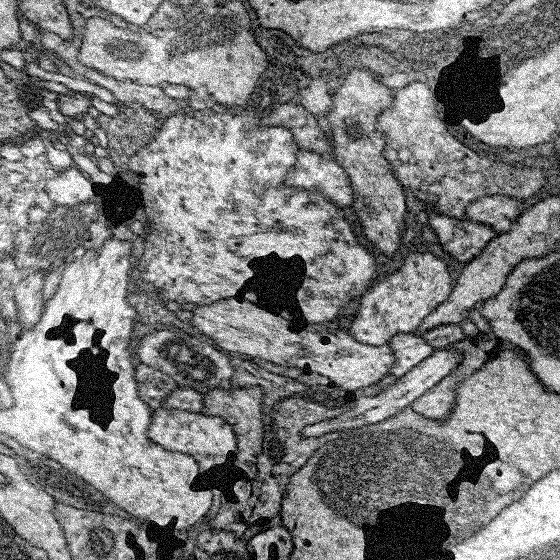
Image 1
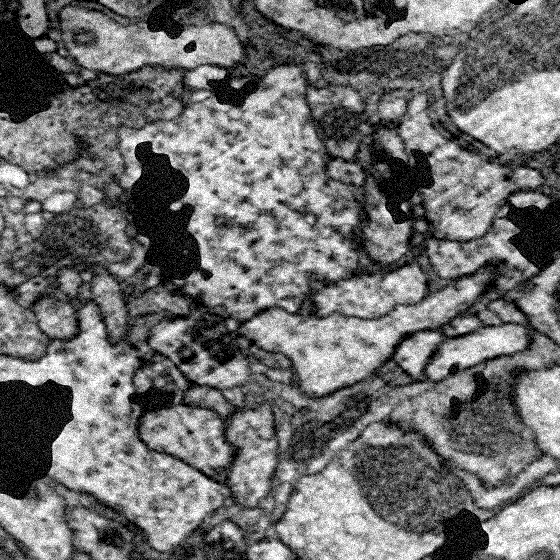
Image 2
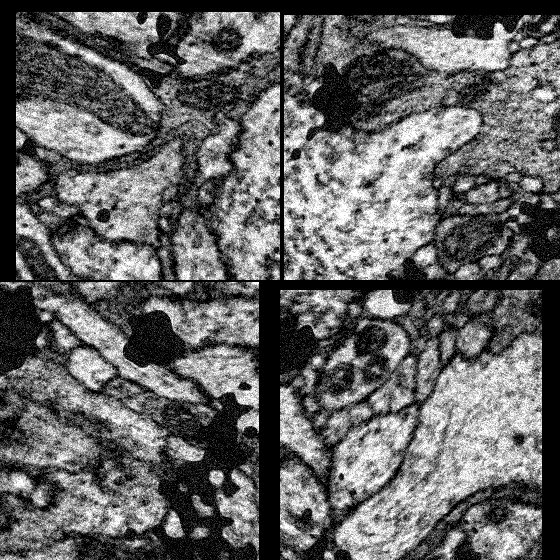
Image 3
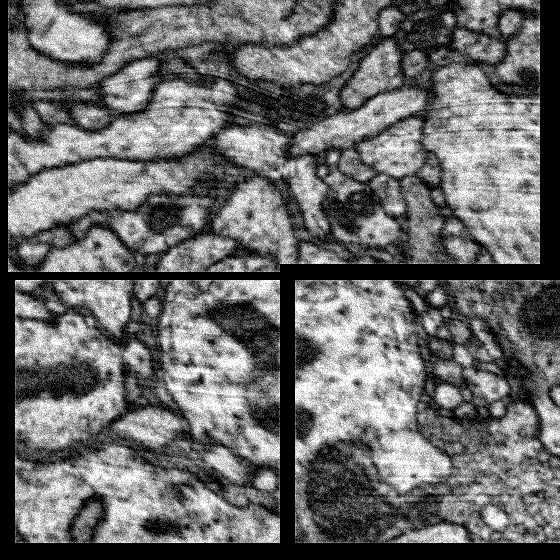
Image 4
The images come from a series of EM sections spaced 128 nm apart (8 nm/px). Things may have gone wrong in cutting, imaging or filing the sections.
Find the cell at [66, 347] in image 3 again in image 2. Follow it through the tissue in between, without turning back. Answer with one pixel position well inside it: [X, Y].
[462, 326]

